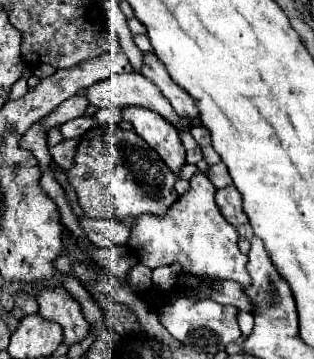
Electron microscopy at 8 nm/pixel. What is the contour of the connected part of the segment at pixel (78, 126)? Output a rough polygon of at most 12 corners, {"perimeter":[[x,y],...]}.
{"perimeter":[[81,116],[61,126],[65,138],[81,138],[97,126],[91,116]]}

